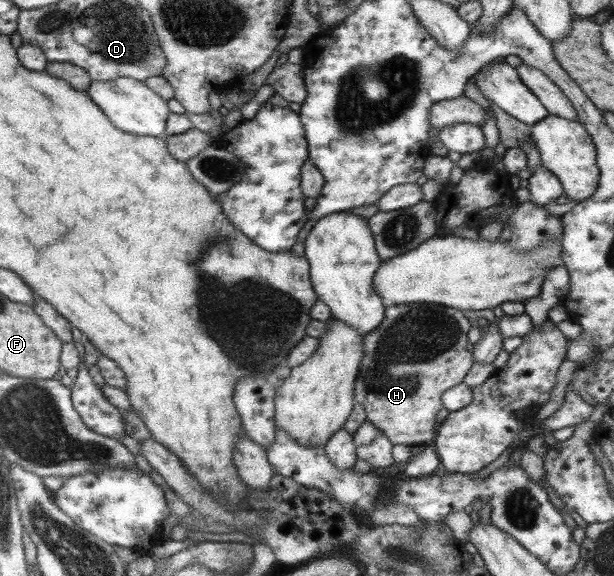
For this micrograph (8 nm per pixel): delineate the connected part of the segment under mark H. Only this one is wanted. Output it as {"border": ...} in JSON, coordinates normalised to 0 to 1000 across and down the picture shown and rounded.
{"border":[[[708,526],[632,528],[614,571],[593,582],[591,620],[578,656],[573,693],[578,701],[591,705],[596,729],[622,748],[638,773],[702,773],[713,740],[707,724],[720,710],[717,686],[725,674],[748,667],[772,630],[767,611],[757,606],[764,571],[765,557],[744,535]]]}

